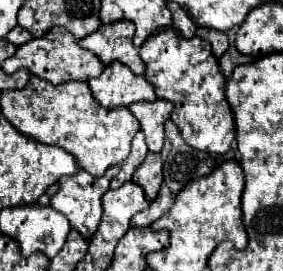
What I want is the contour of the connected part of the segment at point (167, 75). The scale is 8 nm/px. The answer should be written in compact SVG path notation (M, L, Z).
M167 28L151 34L141 46L139 56L147 66L145 78L153 84L157 98L175 104L171 120L179 126L185 142L201 152L225 154L235 140L235 118L225 98L225 76L209 50L209 42L199 36L187 40L173 28Z

